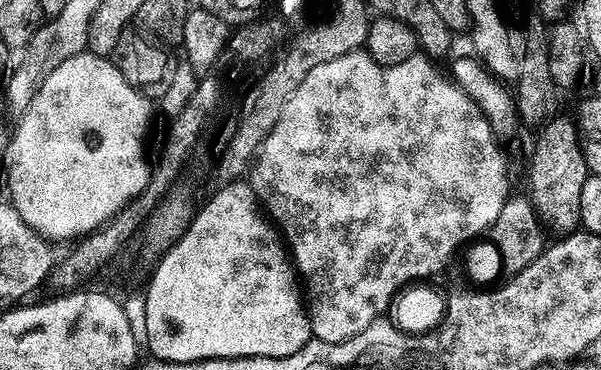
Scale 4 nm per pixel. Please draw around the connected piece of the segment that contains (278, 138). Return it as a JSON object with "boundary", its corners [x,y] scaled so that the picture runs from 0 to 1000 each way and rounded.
{"boundary":[[[596,132],[576,151],[542,162],[542,173],[529,173],[529,184],[516,184],[516,195],[509,195],[509,216],[502,216],[502,227],[496,227],[496,238],[483,249],[483,270],[469,281],[463,335],[449,346],[443,378],[433,392],[418,441],[419,516],[426,524],[428,546],[443,570],[444,586],[463,614],[502,754],[502,773],[509,786],[512,870],[519,878],[524,922],[567,924],[582,919],[582,908],[596,908],[602,886],[616,878],[624,859],[634,857],[641,846],[639,835],[647,835],[667,778],[694,757],[712,757],[709,751],[729,738],[750,703],[752,684],[765,662],[764,676],[774,659],[797,646],[804,635],[799,630],[804,622],[807,630],[819,614],[822,595],[829,595],[829,573],[835,573],[849,532],[845,438],[825,386],[825,354],[819,349],[795,281],[789,281],[785,262],[774,243],[767,243],[750,208],[737,211],[719,168],[724,165],[717,154],[696,141],[682,151],[682,162],[669,162],[669,173],[631,178],[612,143]]]}

